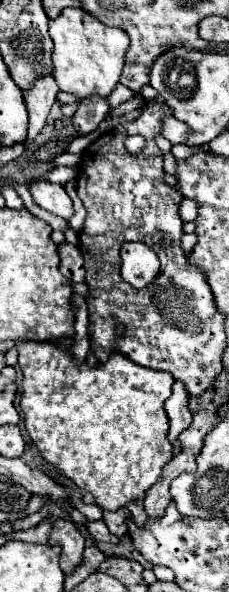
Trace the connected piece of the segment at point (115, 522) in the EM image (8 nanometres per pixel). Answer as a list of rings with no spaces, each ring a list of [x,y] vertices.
[[[120,508],[120,510],[116,510],[116,512],[108,512],[108,510],[104,510],[104,516],[102,516],[102,520],[106,522],[106,526],[108,526],[108,530],[114,534],[114,536],[124,536],[128,530],[126,530],[126,524],[124,524],[124,520],[130,516],[130,512],[126,510],[126,508]]]

